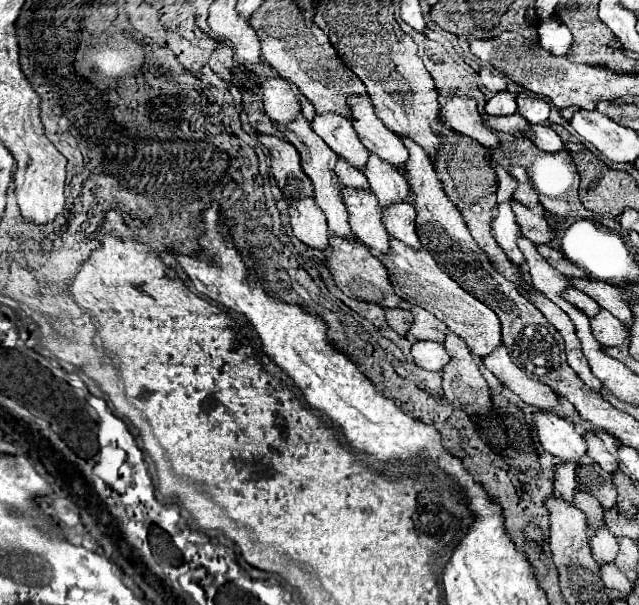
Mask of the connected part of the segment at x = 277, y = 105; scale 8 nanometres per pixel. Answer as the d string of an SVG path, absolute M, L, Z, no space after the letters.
M257 76L263 90L263 108L271 120L289 124L301 110L299 98L293 94L289 82L281 76Z

